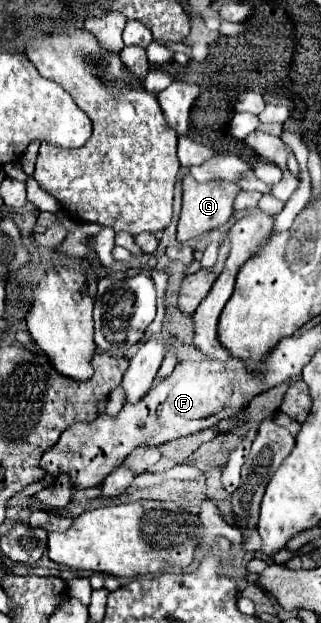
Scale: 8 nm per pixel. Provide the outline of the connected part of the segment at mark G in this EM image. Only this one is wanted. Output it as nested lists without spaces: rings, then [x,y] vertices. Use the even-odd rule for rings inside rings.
[[[187,174],[183,178],[183,208],[181,208],[181,218],[177,226],[177,240],[187,242],[213,228],[227,224],[227,220],[233,216],[233,200],[237,194],[239,194],[239,186],[233,182],[209,180],[201,184],[191,174]]]

